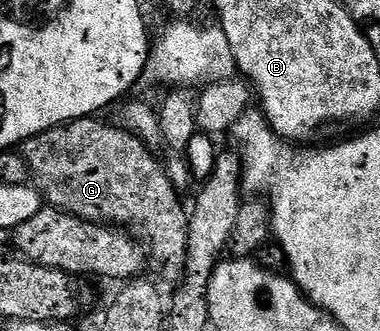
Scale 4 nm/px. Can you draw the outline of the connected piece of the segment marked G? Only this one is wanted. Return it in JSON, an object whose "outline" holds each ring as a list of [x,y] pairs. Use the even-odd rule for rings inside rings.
{"outline":[[[98,116],[82,117],[76,121],[66,121],[63,125],[58,125],[52,129],[46,129],[43,133],[39,133],[36,137],[31,137],[28,141],[23,142],[21,152],[27,161],[27,165],[31,168],[31,181],[34,188],[43,194],[44,202],[52,209],[60,209],[63,213],[68,213],[74,217],[80,217],[83,221],[93,221],[96,225],[113,225],[122,227],[131,234],[132,237],[138,239],[145,246],[150,260],[155,261],[163,268],[163,277],[167,281],[182,282],[183,275],[187,271],[187,248],[189,247],[189,209],[183,206],[180,190],[176,189],[175,184],[169,179],[164,162],[158,161],[151,154],[152,146],[143,138],[137,136],[136,133],[129,132],[122,124],[110,125],[107,121],[99,121]]]}

